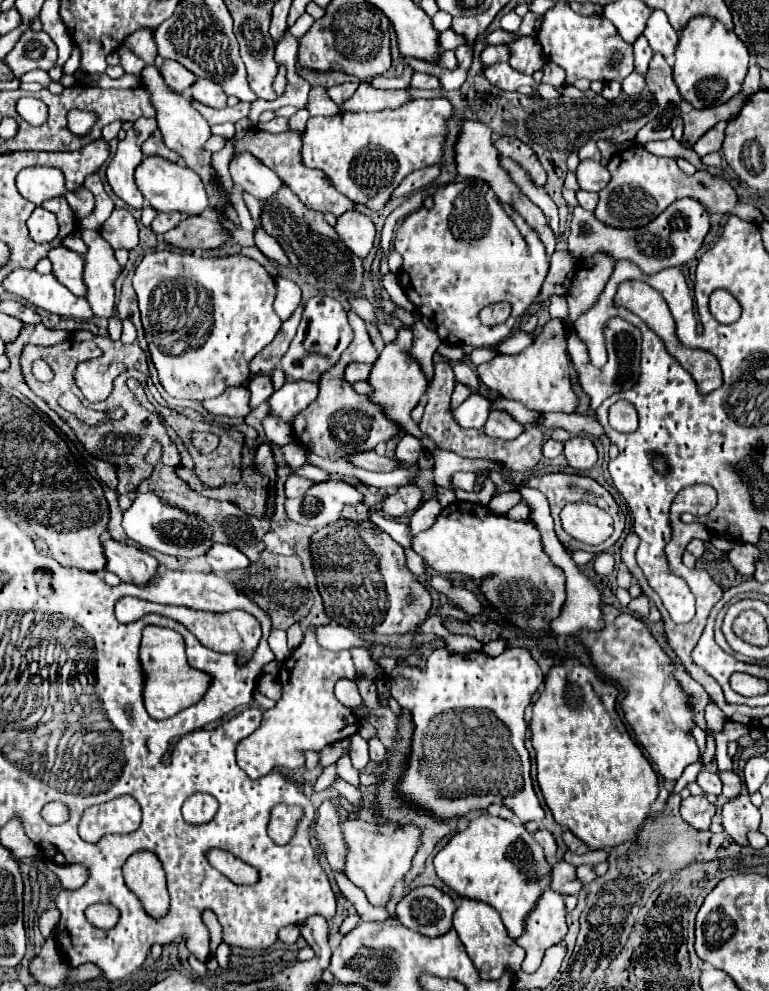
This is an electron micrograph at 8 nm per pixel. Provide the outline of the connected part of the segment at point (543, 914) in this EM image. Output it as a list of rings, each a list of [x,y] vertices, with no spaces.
[[[541,893],[525,919],[525,931],[517,943],[527,951],[521,971],[535,973],[547,947],[561,943],[567,933],[565,903],[559,893]]]

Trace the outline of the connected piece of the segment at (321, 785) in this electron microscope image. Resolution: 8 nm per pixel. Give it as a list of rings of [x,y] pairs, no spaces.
[[[329,765],[321,775],[319,775],[319,779],[317,779],[317,783],[315,783],[315,787],[313,787],[313,791],[317,793],[317,791],[323,791],[323,789],[327,789],[329,785],[331,785],[331,781],[333,781],[333,777],[337,777],[337,771],[335,771],[335,765]]]

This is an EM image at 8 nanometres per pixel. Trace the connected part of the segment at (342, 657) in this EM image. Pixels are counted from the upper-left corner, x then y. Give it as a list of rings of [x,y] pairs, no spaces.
[[[307,631],[301,645],[289,655],[287,663],[281,663],[279,667],[281,699],[273,709],[263,713],[261,727],[237,745],[237,765],[251,779],[259,779],[271,773],[275,767],[297,769],[305,763],[303,751],[319,751],[325,745],[357,733],[357,717],[351,715],[351,709],[341,705],[333,695],[335,683],[343,677],[355,679],[355,667],[349,651],[331,653],[327,649],[321,649],[315,641],[313,631]]]

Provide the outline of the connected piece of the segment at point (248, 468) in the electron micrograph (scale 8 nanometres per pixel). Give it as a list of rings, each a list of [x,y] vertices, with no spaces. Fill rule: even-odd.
[[[243,427],[245,443],[241,451],[241,481],[235,485],[225,485],[219,489],[205,489],[191,469],[177,469],[177,475],[187,481],[187,485],[207,499],[217,501],[231,501],[247,515],[263,515],[265,501],[267,501],[267,477],[253,469],[253,453],[257,449],[257,431],[253,427]]]

